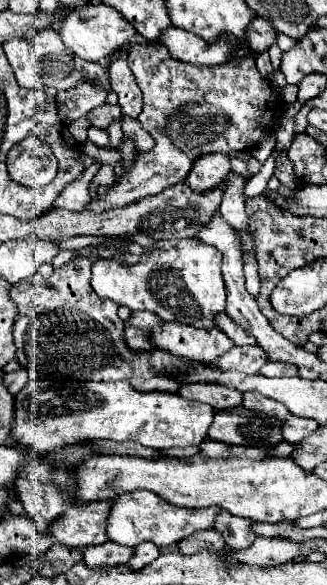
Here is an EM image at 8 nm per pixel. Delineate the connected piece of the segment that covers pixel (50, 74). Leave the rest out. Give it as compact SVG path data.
M52 28L40 30L36 34L36 38L28 43L30 44L30 62L40 74L44 87L70 90L74 86L78 86L78 82L90 82L94 86L102 86L102 88L110 90L108 68L104 68L98 62L86 62L82 58L76 58L76 54L64 46L64 42L56 30L52 30Z

